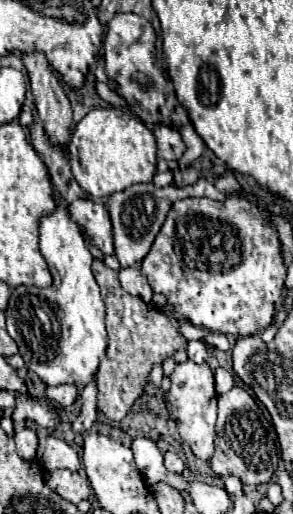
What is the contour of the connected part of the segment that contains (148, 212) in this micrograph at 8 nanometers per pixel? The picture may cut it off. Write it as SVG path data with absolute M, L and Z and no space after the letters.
M200 178L196 184L184 186L184 188L178 188L174 184L170 184L166 188L156 188L150 182L148 184L132 184L128 190L116 192L108 198L108 212L112 218L112 226L114 226L114 250L116 250L114 254L122 268L138 266L142 262L142 258L150 252L150 246L152 246L156 234L160 232L160 226L162 226L170 206L174 204L174 200L188 198L188 196L206 196L206 198L216 198L216 200L228 198L228 194L218 192L216 186L204 178Z

